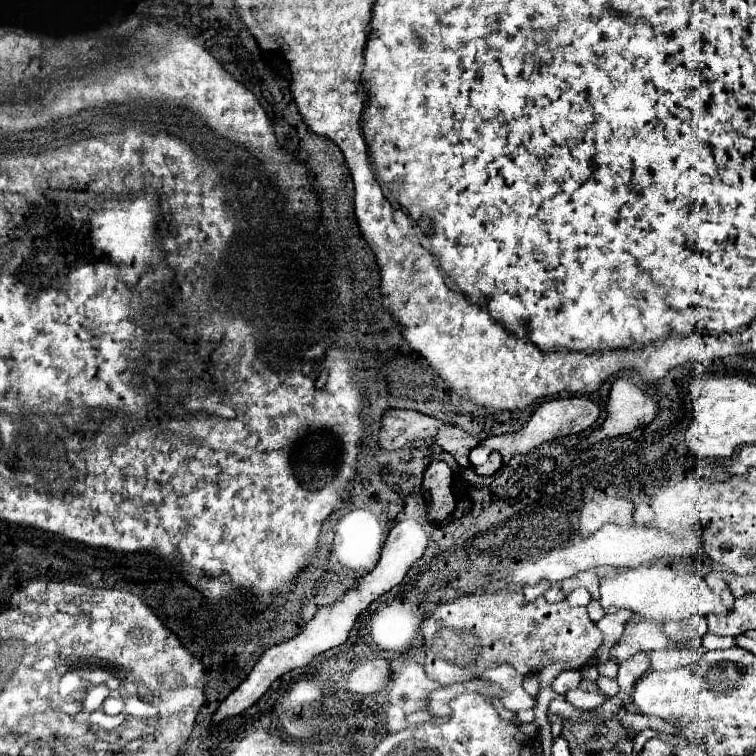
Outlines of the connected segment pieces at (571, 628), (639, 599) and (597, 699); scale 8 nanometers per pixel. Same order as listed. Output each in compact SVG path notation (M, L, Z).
M498 590L492 594L480 594L480 596L474 594L474 596L460 596L448 600L428 620L422 622L422 634L424 634L424 650L428 660L426 674L428 678L436 680L440 686L472 680L484 668L492 668L498 664L510 664L522 676L540 672L544 666L552 662L568 662L582 666L604 640L602 632L588 618L584 606L574 608L568 604L568 600L548 604L544 598L538 598L536 602L528 604L524 602L524 594L520 590Z
M638 566L638 568L618 568L616 574L604 576L600 580L600 604L602 608L626 608L630 612L640 614L646 620L668 622L668 620L684 620L692 614L724 614L726 606L722 604L720 596L716 596L704 578L692 576L674 570L670 566Z
M580 688L570 690L566 694L566 700L576 708L598 708L604 702L604 694L600 692L584 692Z

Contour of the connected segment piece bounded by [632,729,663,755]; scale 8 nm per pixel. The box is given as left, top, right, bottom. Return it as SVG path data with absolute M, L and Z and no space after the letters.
M645 729L638 733L633 739L633 752L632 755L640 753L644 744L651 738L663 738L663 735L652 729Z

